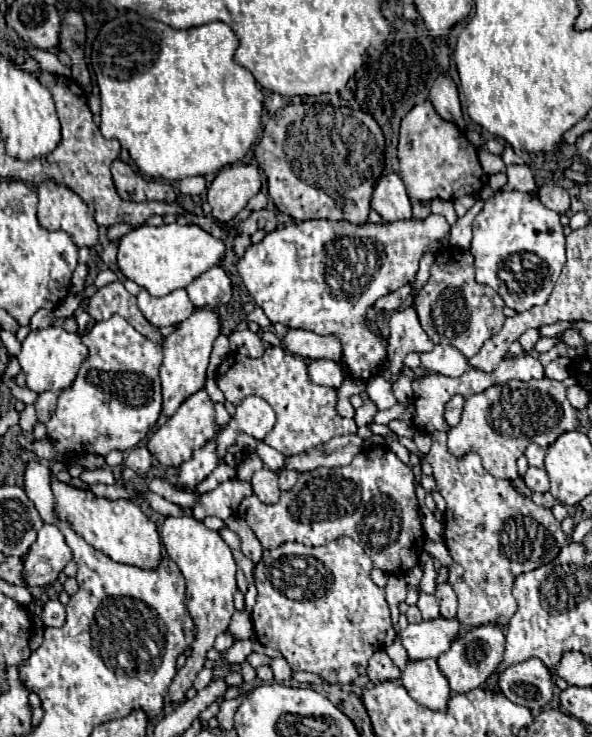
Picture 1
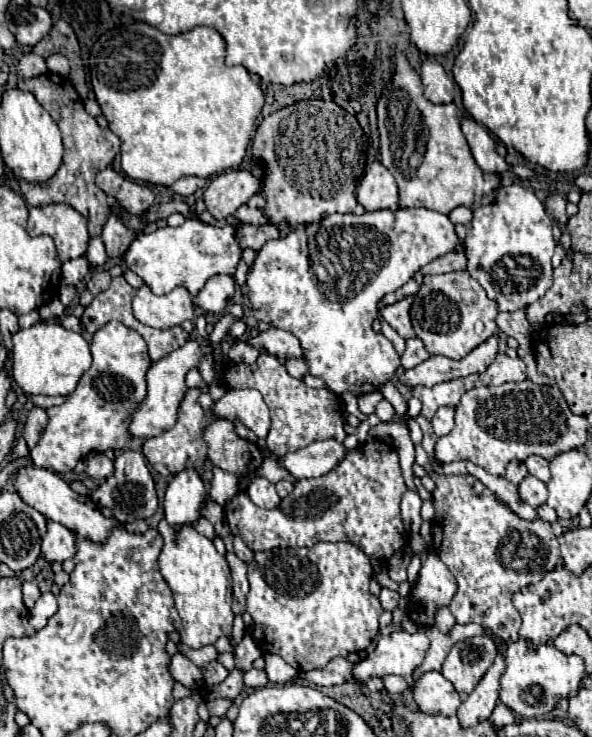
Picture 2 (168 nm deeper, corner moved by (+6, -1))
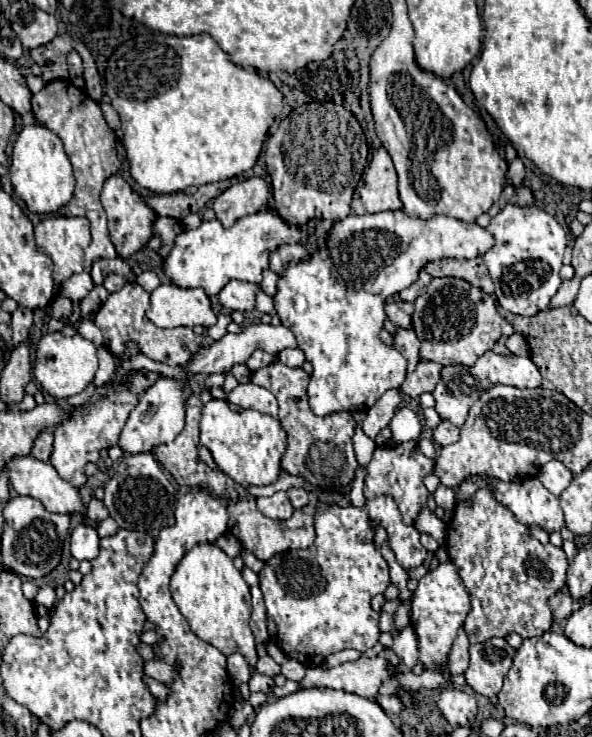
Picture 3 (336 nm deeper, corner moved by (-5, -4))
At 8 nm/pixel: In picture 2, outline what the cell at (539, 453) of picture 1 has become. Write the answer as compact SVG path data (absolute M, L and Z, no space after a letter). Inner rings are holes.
M530 456L526 460L526 466L528 466L528 472L532 476L536 476L538 480L542 480L544 484L550 482L550 468L548 468L548 460L540 458L540 456Z

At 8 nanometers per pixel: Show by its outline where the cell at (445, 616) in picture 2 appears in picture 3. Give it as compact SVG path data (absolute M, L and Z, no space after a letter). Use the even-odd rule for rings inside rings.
M461 627L455 641L453 641L449 659L447 659L447 667L449 667L451 673L463 673L467 669L467 663L469 663L467 649L469 649L469 639L465 635L465 629Z

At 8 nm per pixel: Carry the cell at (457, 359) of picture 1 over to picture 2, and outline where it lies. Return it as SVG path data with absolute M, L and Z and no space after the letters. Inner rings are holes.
M408 338L406 340L406 350L402 354L402 368L412 368L418 366L420 362L424 362L424 358L428 358L430 354L424 350L424 344L420 342L420 338Z

